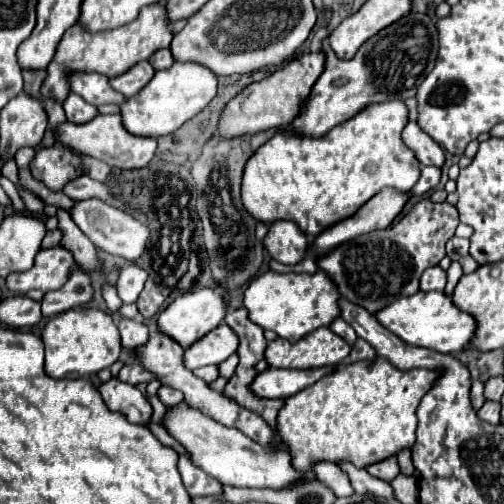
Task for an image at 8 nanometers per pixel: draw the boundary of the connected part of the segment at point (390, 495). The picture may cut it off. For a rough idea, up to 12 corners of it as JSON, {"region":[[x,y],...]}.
{"region":[[339,463],[349,473],[355,493],[395,499],[387,481],[375,479],[365,469]]}

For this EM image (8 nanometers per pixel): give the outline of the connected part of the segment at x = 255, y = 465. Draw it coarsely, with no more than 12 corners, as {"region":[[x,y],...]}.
{"region":[[185,401],[163,427],[221,485],[281,489],[303,477]]}

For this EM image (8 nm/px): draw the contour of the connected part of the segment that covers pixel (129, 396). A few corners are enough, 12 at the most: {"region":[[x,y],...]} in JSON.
{"region":[[119,379],[99,385],[111,411],[145,425],[153,409],[137,387]]}

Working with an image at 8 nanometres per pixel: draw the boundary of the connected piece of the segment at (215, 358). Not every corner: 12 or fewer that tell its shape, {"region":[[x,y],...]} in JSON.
{"region":[[223,321],[185,351],[185,365],[219,365],[239,337]]}

